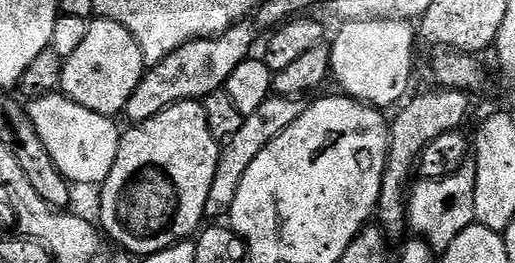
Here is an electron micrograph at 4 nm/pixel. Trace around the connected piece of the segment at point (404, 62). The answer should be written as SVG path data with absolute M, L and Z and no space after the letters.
M347 20L341 25L342 29L334 36L334 44L329 45L330 50L330 71L332 73L333 83L338 83L343 93L352 100L358 100L362 104L369 104L371 108L387 110L395 104L401 105L407 99L406 91L410 88L410 79L414 76L414 36L416 40L416 28L413 23L405 20Z

